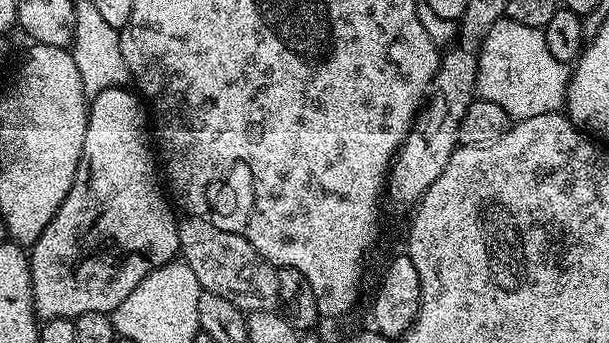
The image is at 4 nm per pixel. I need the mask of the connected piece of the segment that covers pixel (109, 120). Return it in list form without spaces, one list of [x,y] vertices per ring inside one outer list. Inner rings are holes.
[[[127,86],[101,90],[89,104],[85,146],[81,150],[73,186],[57,214],[53,214],[53,222],[45,226],[41,238],[29,248],[35,315],[40,321],[74,320],[90,312],[110,314],[129,298],[129,294],[133,294],[133,290],[137,290],[145,277],[153,274],[153,270],[179,256],[180,221],[175,220],[172,201],[165,188],[163,193],[162,187],[161,172],[149,135],[149,112],[144,101]]]

